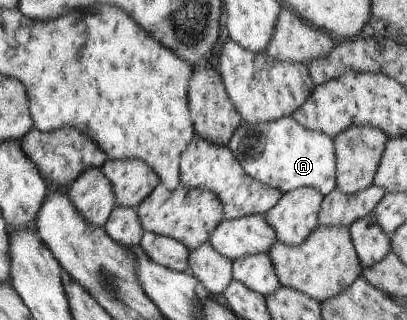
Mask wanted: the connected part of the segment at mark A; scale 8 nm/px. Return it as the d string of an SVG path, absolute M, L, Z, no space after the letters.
M283 116L269 123L242 122L227 147L248 176L277 188L282 194L300 187L312 187L325 197L336 188L333 138L323 132L304 128L291 116Z

